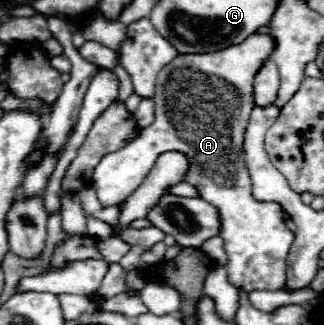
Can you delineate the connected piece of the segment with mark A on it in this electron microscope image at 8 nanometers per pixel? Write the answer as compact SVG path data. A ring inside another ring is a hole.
M254 33L246 41L214 53L178 55L158 73L154 123L122 149L102 157L92 177L100 203L104 207L120 205L144 181L162 153L186 153L190 165L184 181L194 185L198 195L218 209L218 235L228 253L228 277L246 291L286 289L286 257L294 239L294 233L282 221L282 205L262 203L252 197L242 153L244 131L254 107L254 75L272 55L272 49L274 39L270 35Z

